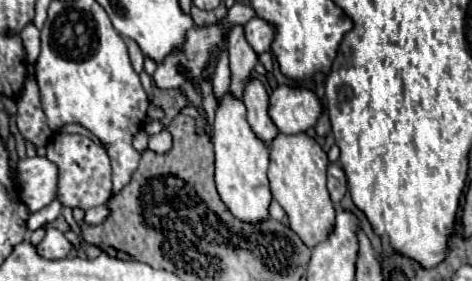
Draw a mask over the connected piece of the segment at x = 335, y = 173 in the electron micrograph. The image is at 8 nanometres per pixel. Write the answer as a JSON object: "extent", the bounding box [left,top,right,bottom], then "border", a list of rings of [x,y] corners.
{"extent":[328,165,346,205],"border":[[[330,165],[328,167],[328,191],[332,201],[338,205],[346,193],[346,173],[340,165]]]}

